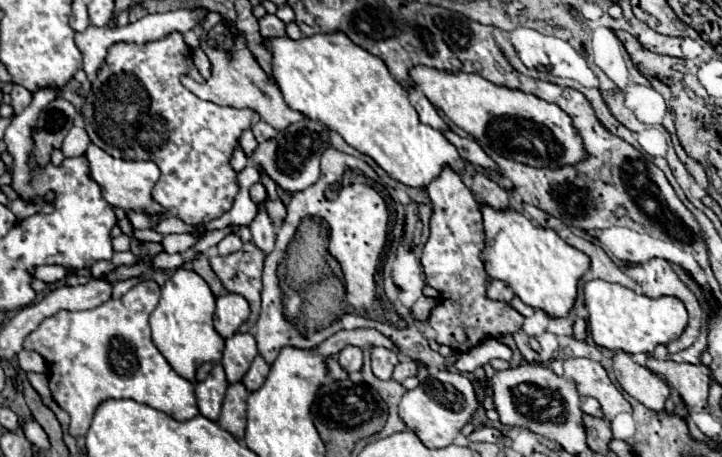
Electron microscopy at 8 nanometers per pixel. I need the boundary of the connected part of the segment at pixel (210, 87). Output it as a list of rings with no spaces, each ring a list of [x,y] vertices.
[[[208,13],[206,19],[202,21],[202,31],[200,31],[200,41],[202,41],[202,51],[210,57],[210,63],[212,63],[212,77],[204,84],[195,83],[193,79],[188,76],[182,76],[182,84],[192,93],[196,93],[200,99],[208,99],[216,105],[230,105],[230,107],[236,107],[236,109],[242,109],[242,107],[248,107],[252,111],[256,111],[266,123],[270,123],[276,131],[282,131],[286,129],[288,125],[296,123],[296,121],[302,121],[304,115],[298,113],[298,111],[292,111],[284,99],[282,99],[282,93],[280,89],[274,85],[274,81],[270,81],[270,77],[264,73],[264,69],[256,63],[256,59],[252,57],[252,53],[248,51],[246,47],[246,41],[244,37],[236,37],[234,41],[234,49],[232,49],[232,59],[228,61],[226,57],[226,51],[222,49],[216,49],[216,47],[210,47],[206,43],[206,33],[222,21],[222,15],[218,13]]]

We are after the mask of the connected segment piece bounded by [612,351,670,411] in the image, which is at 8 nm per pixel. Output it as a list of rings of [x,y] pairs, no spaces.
[[[616,351],[612,361],[616,379],[628,395],[652,411],[664,411],[664,401],[670,395],[670,385],[664,381],[664,377],[652,373],[644,365],[634,363],[632,357],[624,351]]]

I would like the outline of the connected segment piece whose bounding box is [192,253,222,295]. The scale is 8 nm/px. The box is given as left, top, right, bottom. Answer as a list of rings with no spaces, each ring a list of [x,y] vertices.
[[[198,253],[198,255],[192,259],[192,269],[210,285],[210,289],[214,291],[214,295],[220,295],[220,293],[222,293],[222,283],[220,283],[220,279],[214,275],[214,271],[210,269],[206,255]]]

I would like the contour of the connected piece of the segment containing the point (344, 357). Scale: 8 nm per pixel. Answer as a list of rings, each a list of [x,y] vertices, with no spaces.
[[[348,345],[348,347],[344,347],[344,349],[340,351],[340,365],[342,365],[342,369],[346,369],[348,373],[360,371],[360,369],[362,369],[362,361],[364,361],[362,347]]]

